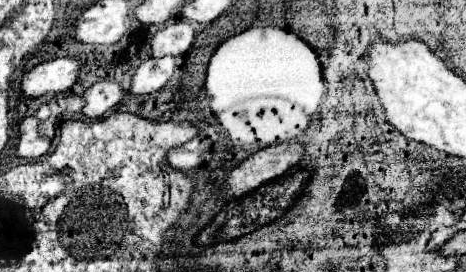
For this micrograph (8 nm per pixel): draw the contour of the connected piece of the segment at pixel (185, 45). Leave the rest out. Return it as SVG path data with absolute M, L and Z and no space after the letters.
M187 21L173 23L153 35L153 39L151 39L153 57L183 55L191 47L193 37L195 37L195 31L193 31L191 23L187 23Z

